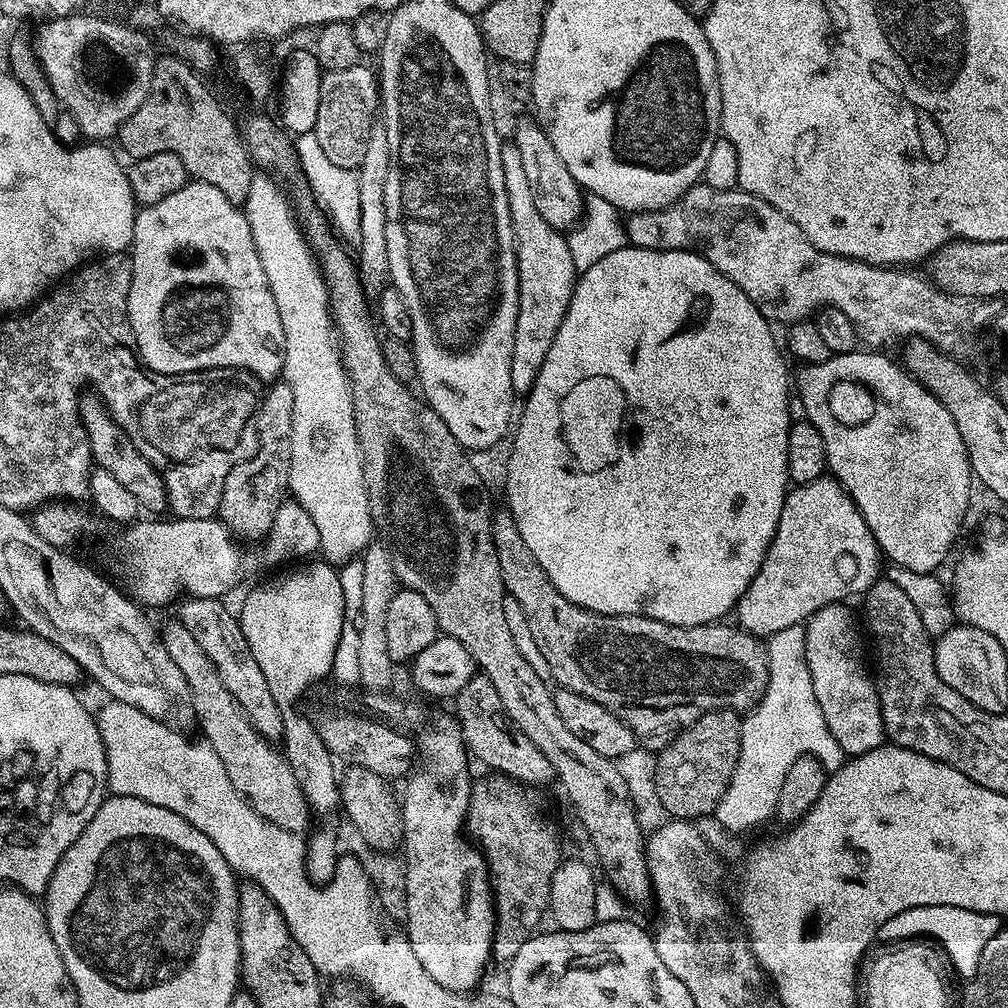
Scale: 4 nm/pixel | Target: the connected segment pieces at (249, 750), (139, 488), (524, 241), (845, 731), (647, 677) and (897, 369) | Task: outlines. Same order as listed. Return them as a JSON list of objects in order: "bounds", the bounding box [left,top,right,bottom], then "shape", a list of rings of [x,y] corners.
[{"bounds":[162,622,310,833],"shape":[[[178,622],[166,625],[165,628],[162,628],[162,639],[170,658],[174,658],[174,666],[178,666],[178,670],[182,670],[182,678],[186,678],[188,683],[188,694],[195,723],[197,725],[200,723],[200,728],[204,731],[203,739],[214,750],[214,754],[218,754],[236,793],[244,797],[262,819],[269,820],[274,826],[287,832],[307,833],[310,809],[302,794],[302,786],[298,786],[298,778],[294,778],[294,770],[290,770],[288,759],[284,757],[283,751],[275,743],[267,740],[265,736],[258,734],[258,730],[254,730],[254,726],[250,722],[250,718],[246,718],[242,706],[238,702],[234,702],[234,694],[230,694],[230,690],[226,690],[214,662],[210,662],[210,658],[206,658],[206,650],[202,650],[202,646],[198,646],[194,634],[190,634],[190,630],[186,630],[186,626],[182,626]]]},{"bounds":[80,394,168,514],"shape":[[[84,394],[80,396],[80,424],[86,430],[92,459],[96,468],[106,470],[114,482],[126,486],[130,494],[134,494],[137,505],[144,508],[148,514],[160,514],[168,508],[168,492],[164,488],[164,477],[160,475],[160,469],[151,460],[147,460],[134,446],[134,442],[118,426],[116,419],[108,412],[104,401],[95,394]]]},{"bounds":[500,142,578,394],"shape":[[[504,142],[501,143],[500,153],[518,266],[518,322],[514,330],[514,354],[510,358],[510,382],[513,393],[526,394],[534,386],[538,370],[542,370],[542,362],[546,362],[546,354],[550,354],[554,334],[558,334],[558,326],[562,326],[572,291],[576,289],[578,273],[574,258],[570,258],[565,233],[559,228],[552,228],[534,206],[534,193],[522,167],[519,147],[515,142]]]},{"bounds":[803,602,885,757],"shape":[[[844,602],[828,604],[818,610],[803,625],[804,657],[810,670],[810,682],[814,682],[814,698],[818,698],[818,706],[822,706],[822,718],[826,718],[826,726],[830,734],[834,734],[834,742],[844,751],[845,757],[864,756],[870,750],[879,748],[885,743],[884,723],[880,709],[880,693],[876,690],[873,673],[864,665],[864,648],[860,645],[860,632],[852,621],[852,612]]]},{"bounds":[492,510,768,750],"shape":[[[496,510],[492,514],[492,541],[494,542],[494,550],[498,554],[498,566],[502,570],[502,582],[504,583],[504,591],[509,597],[516,599],[516,604],[520,607],[520,612],[524,615],[524,624],[527,635],[534,638],[538,650],[542,652],[542,658],[546,658],[546,672],[549,677],[553,676],[555,682],[561,688],[569,688],[578,694],[582,694],[586,698],[590,698],[594,702],[598,702],[602,706],[606,706],[606,710],[610,710],[614,715],[625,724],[637,738],[641,745],[645,744],[648,748],[659,750],[667,746],[669,742],[683,732],[694,722],[698,722],[698,718],[702,718],[702,714],[713,712],[719,708],[735,708],[737,710],[751,710],[756,707],[756,703],[764,696],[764,691],[768,685],[768,650],[765,641],[759,636],[751,636],[739,626],[733,626],[728,622],[717,622],[714,624],[699,624],[698,626],[674,626],[666,622],[658,622],[649,616],[603,616],[597,612],[591,612],[585,608],[579,608],[574,602],[570,602],[563,594],[554,586],[554,582],[550,582],[548,575],[542,570],[542,566],[538,566],[536,559],[530,554],[530,550],[526,546],[526,542],[522,542],[522,534],[518,534],[518,526],[514,522],[512,513],[507,510]]]},{"bounds":[794,350,974,573],"shape":[[[857,350],[854,352],[842,352],[839,354],[834,354],[826,362],[818,362],[817,364],[804,364],[801,367],[801,372],[794,376],[794,388],[800,391],[800,404],[804,407],[804,412],[806,415],[807,423],[813,424],[818,430],[818,434],[822,434],[824,439],[824,458],[826,461],[826,468],[829,473],[834,477],[836,481],[840,483],[841,486],[845,488],[846,491],[850,494],[850,498],[854,502],[854,506],[858,506],[858,510],[862,514],[862,518],[866,518],[866,526],[870,526],[870,534],[874,534],[876,539],[876,545],[879,546],[881,553],[885,557],[888,556],[892,559],[891,563],[897,568],[905,568],[906,570],[914,570],[915,572],[931,572],[935,573],[937,571],[936,567],[943,562],[944,559],[948,556],[948,551],[956,544],[956,539],[960,536],[960,527],[964,524],[964,515],[968,512],[968,503],[972,500],[972,484],[974,488],[974,477],[972,474],[972,467],[968,461],[968,455],[966,454],[966,442],[962,442],[962,434],[958,434],[958,426],[954,426],[954,418],[950,418],[950,410],[946,410],[946,406],[942,406],[942,402],[937,398],[933,392],[928,391],[923,384],[920,384],[916,381],[916,377],[909,374],[899,363],[896,364],[891,360],[890,357],[884,356],[883,351],[880,350]]]}]

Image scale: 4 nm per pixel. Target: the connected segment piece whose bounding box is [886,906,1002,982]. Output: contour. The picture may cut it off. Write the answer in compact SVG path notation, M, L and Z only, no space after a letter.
M914 906L909 912L904 912L899 918L889 920L886 925L886 933L892 942L908 942L913 938L928 938L933 936L935 943L948 951L956 972L961 976L961 981L967 982L978 970L978 962L982 958L982 950L986 942L1002 926L1001 917L994 914L986 914L978 910L966 910L958 906Z

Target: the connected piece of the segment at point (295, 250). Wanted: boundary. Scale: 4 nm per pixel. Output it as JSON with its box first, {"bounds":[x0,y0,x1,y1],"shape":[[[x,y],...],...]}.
{"bounds":[242,175,374,562],"shape":[[[253,175],[242,207],[250,222],[250,234],[254,236],[258,258],[262,258],[262,270],[266,270],[267,288],[274,294],[274,302],[278,302],[282,334],[286,334],[282,380],[290,386],[290,391],[294,394],[288,487],[296,503],[304,507],[310,518],[314,518],[323,555],[332,562],[347,562],[359,557],[373,543],[374,525],[372,515],[368,513],[368,495],[364,489],[352,387],[348,381],[348,371],[340,358],[340,345],[332,326],[332,310],[328,306],[328,288],[324,285],[324,274],[320,271],[317,257],[308,245],[308,240],[300,230],[285,189],[271,175]]]}

